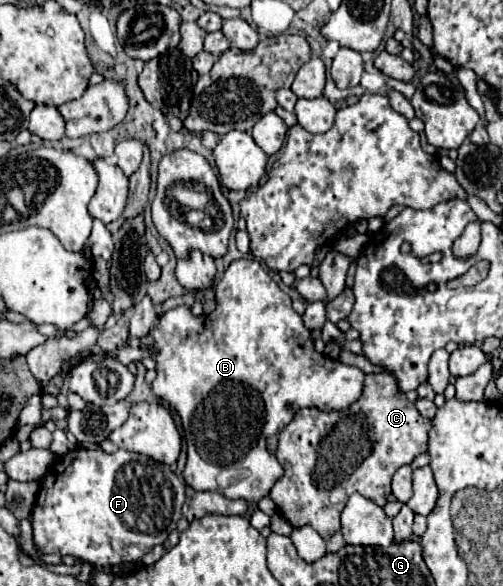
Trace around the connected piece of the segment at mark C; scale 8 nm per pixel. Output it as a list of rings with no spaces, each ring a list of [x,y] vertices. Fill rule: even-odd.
[[[387,371],[365,375],[363,395],[351,407],[331,413],[323,413],[315,407],[299,409],[293,421],[279,433],[277,459],[283,465],[285,475],[273,485],[269,497],[277,505],[279,515],[285,521],[289,521],[293,527],[311,525],[323,539],[331,539],[331,535],[339,531],[339,515],[351,493],[361,493],[379,507],[387,503],[387,497],[391,495],[393,473],[401,465],[411,465],[417,455],[427,451],[429,429],[431,429],[431,421],[421,417],[417,407],[403,393],[397,391],[395,379]],[[341,489],[343,489],[343,499],[333,501],[331,495],[337,491],[341,493]]]

